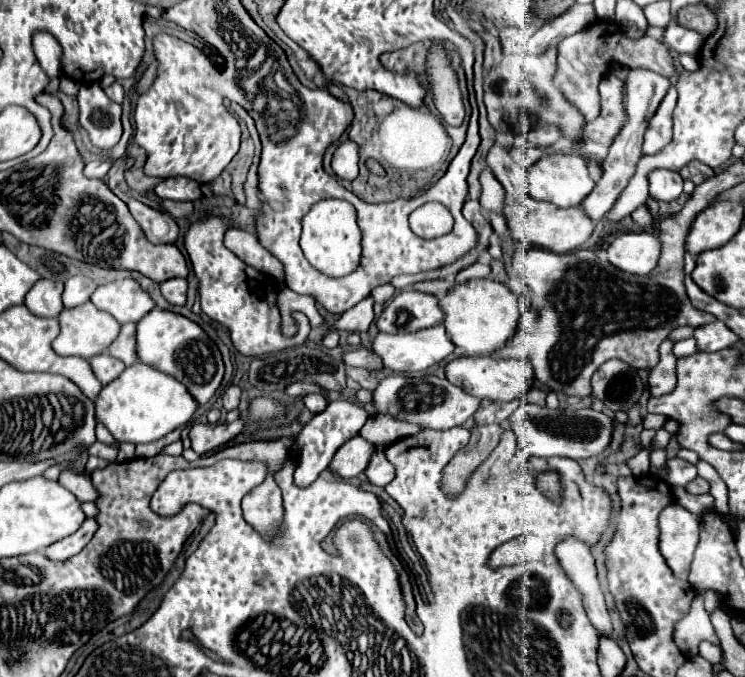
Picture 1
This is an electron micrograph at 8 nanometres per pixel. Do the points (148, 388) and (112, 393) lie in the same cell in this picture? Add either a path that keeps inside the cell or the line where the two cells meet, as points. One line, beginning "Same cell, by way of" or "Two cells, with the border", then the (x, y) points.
Same cell, by way of (129, 390)

